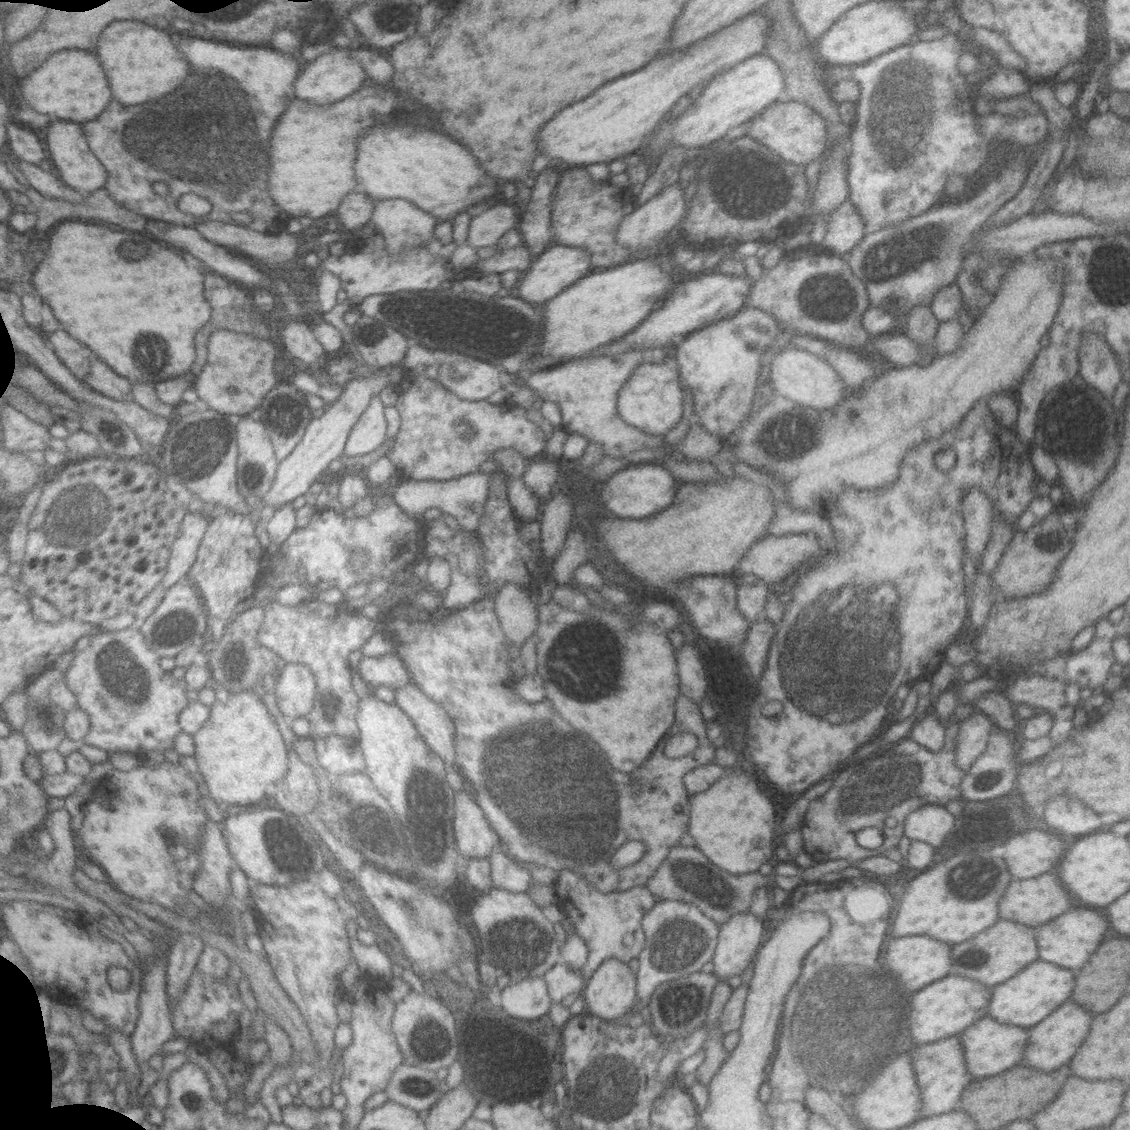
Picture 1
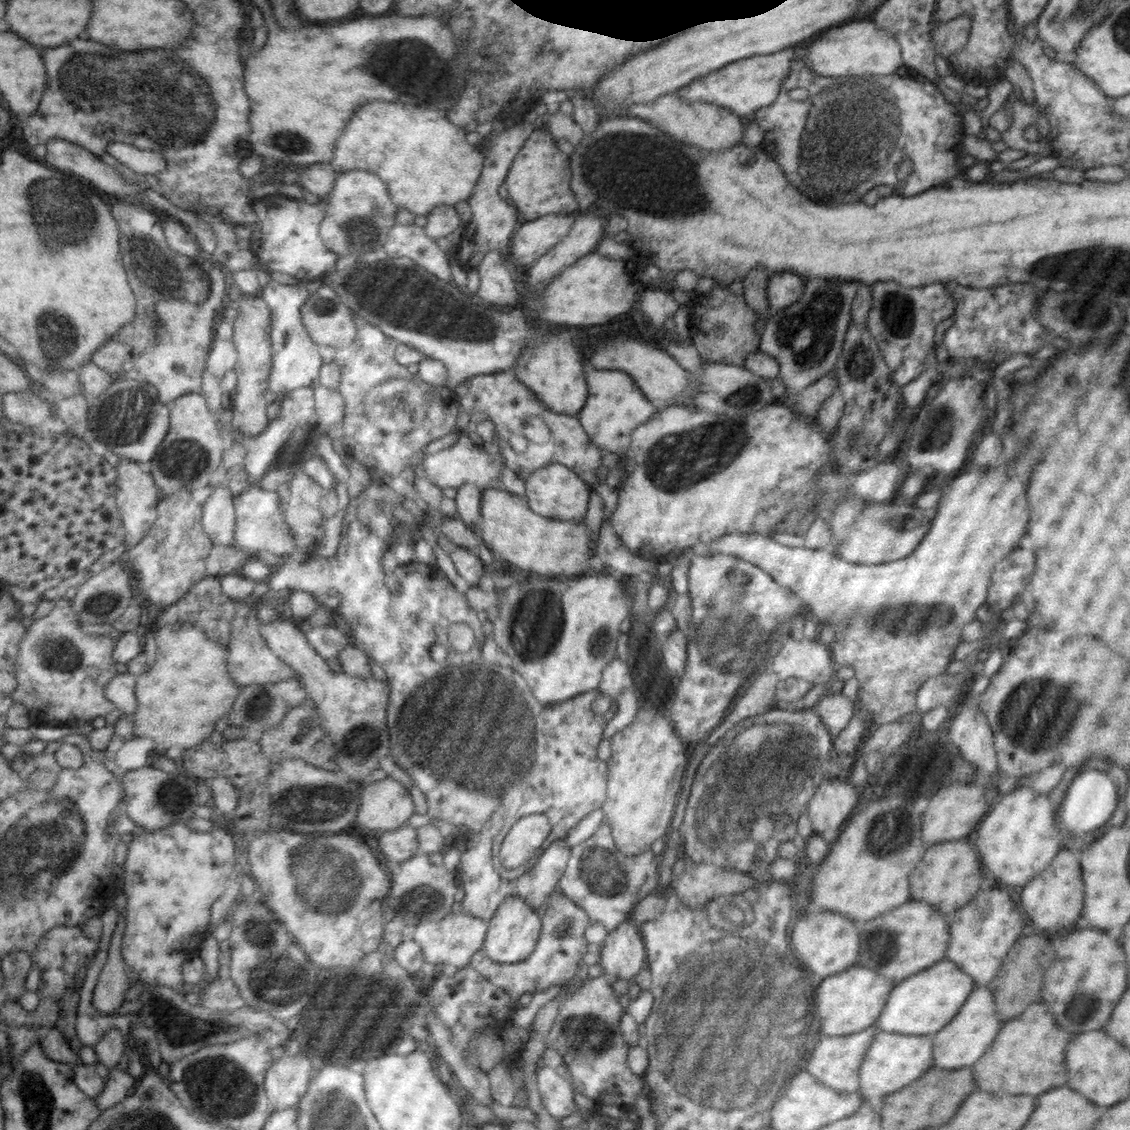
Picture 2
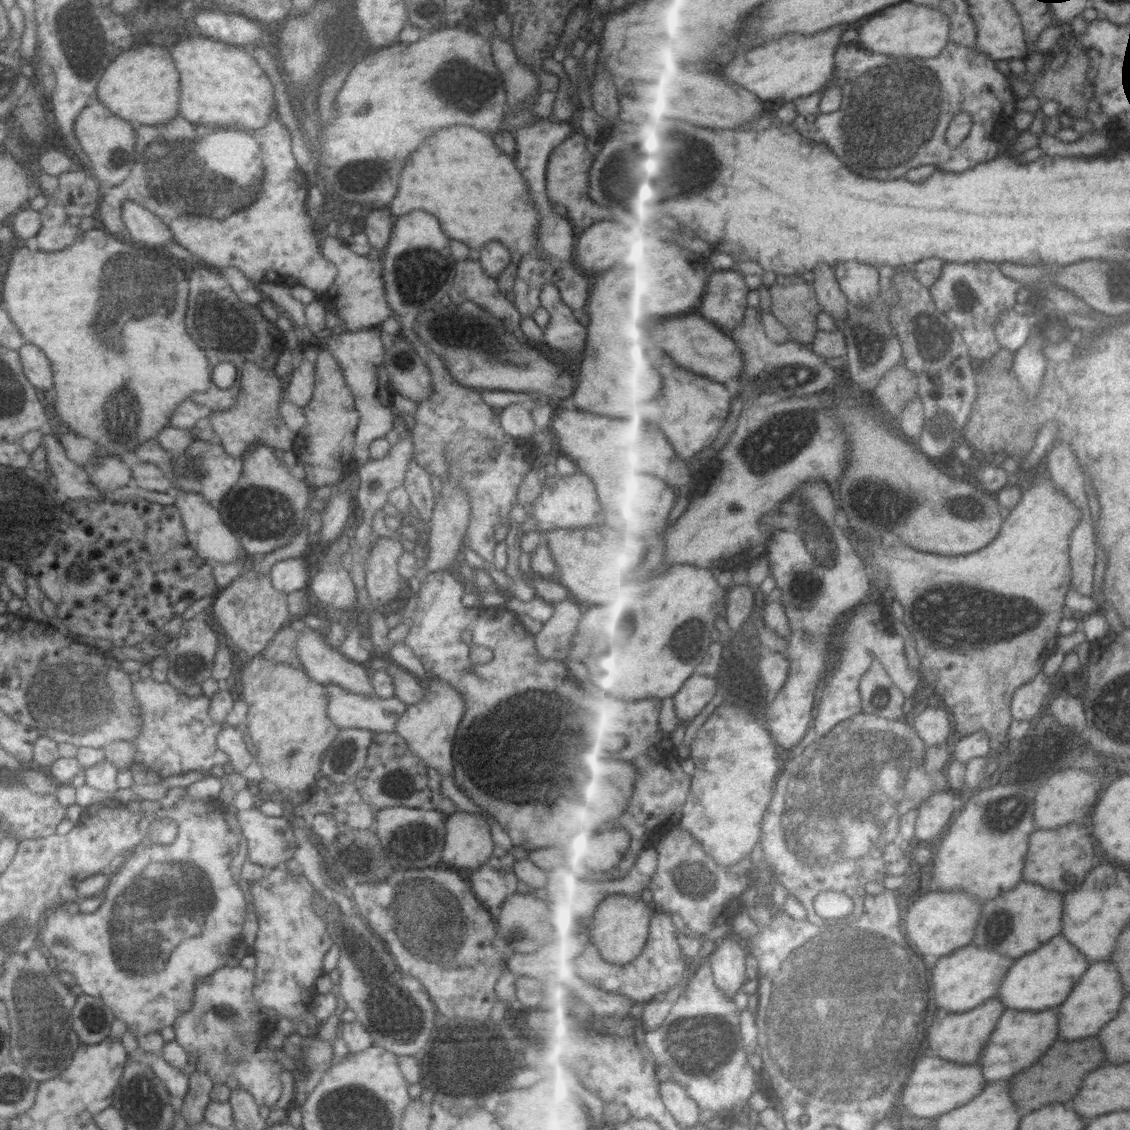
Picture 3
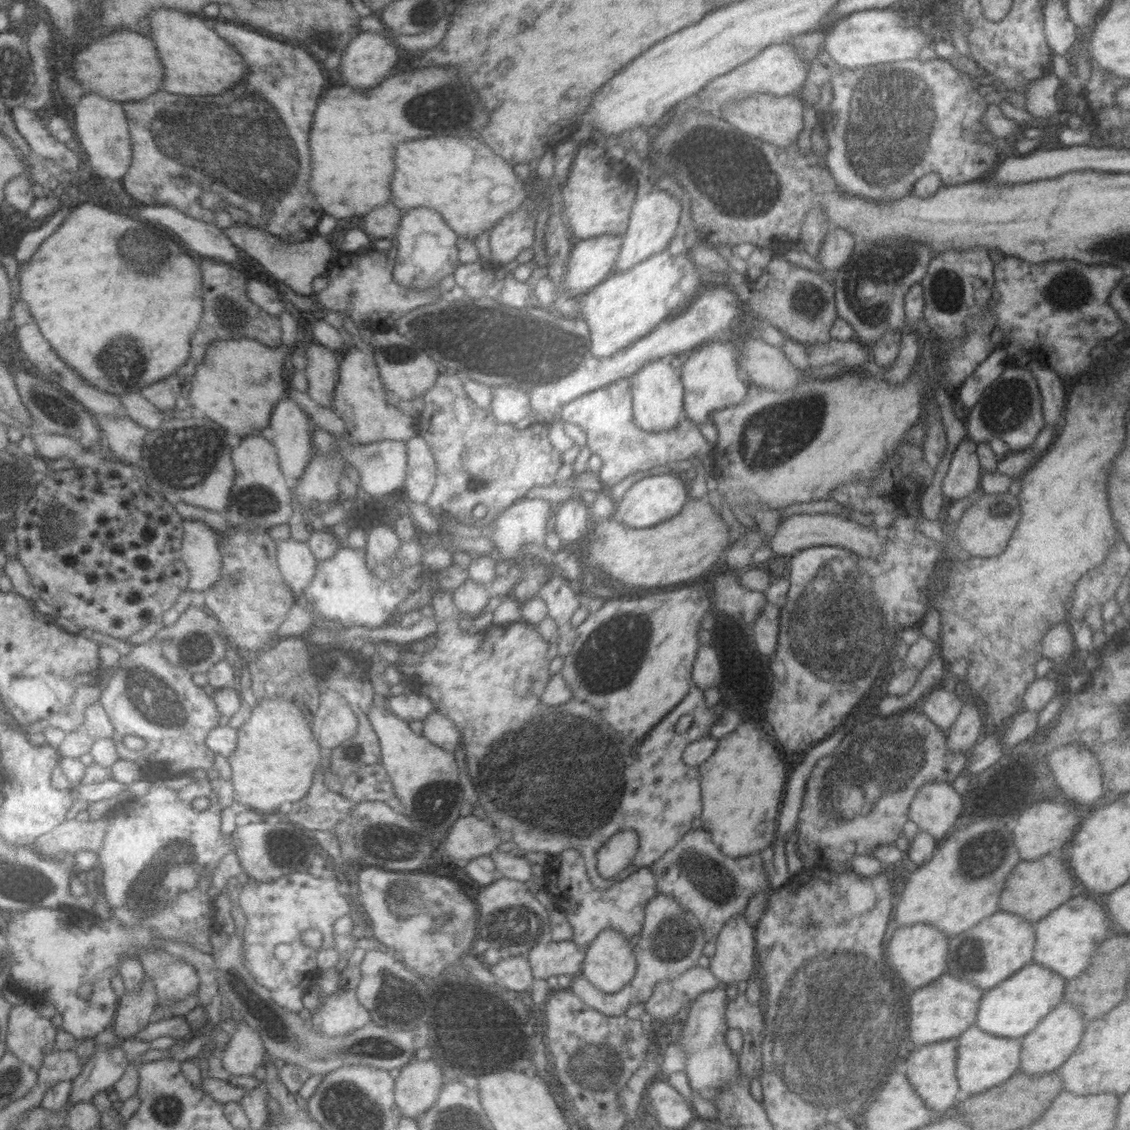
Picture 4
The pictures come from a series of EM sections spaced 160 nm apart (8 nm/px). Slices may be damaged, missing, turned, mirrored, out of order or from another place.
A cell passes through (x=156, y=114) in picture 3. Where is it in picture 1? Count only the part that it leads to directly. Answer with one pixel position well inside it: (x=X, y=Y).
(x=73, y=87)

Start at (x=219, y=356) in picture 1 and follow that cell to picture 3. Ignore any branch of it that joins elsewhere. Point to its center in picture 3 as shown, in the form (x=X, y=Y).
(x=255, y=419)

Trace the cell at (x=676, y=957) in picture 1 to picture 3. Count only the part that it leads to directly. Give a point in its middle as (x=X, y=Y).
(x=661, y=966)

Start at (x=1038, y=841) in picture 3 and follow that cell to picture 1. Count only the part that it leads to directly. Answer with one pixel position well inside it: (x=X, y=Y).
(x=1031, y=902)

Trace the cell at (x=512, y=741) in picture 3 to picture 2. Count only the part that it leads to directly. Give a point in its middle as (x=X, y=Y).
(x=477, y=745)

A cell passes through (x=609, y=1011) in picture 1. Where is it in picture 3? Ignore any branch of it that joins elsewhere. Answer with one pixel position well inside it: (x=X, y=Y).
(x=622, y=924)

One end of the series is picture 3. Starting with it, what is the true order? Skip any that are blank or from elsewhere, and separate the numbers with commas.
3, 2, 4, 1

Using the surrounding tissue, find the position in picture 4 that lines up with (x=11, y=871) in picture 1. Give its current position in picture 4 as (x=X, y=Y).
(x=10, y=879)

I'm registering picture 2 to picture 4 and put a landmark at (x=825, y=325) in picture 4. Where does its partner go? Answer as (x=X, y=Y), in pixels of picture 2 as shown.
(x=755, y=355)

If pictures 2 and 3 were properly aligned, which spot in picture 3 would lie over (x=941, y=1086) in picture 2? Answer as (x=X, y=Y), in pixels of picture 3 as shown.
(x=1056, y=1066)

